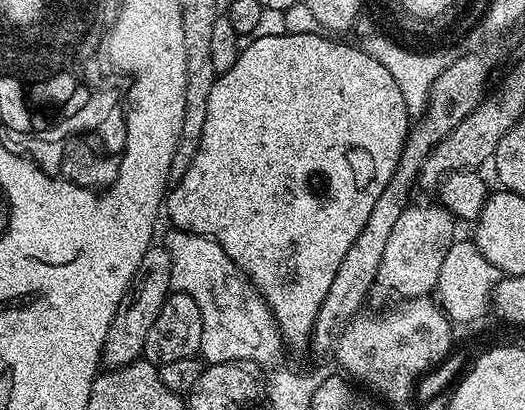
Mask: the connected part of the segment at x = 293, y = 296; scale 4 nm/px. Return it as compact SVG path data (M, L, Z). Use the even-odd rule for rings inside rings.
M321 33L285 34L259 36L249 41L251 43L246 42L242 46L239 61L235 61L235 65L231 65L227 73L218 75L211 89L211 97L207 97L207 121L203 121L203 137L199 141L199 149L187 173L183 173L183 177L172 184L167 195L167 215L169 211L172 226L179 231L190 231L214 239L225 250L227 257L235 261L241 273L249 276L249 280L257 287L257 292L267 301L284 346L294 347L297 351L304 347L306 350L310 346L319 305L323 305L323 297L327 297L327 289L331 289L331 281L335 281L335 273L339 273L339 265L343 265L347 249L351 249L355 237L363 233L363 225L367 225L367 217L371 217L371 209L375 209L379 193L387 189L387 181L393 176L411 126L408 106L404 104L403 96L387 69L375 57L361 51L359 46L353 43L336 43L333 39L336 38L326 37Z

